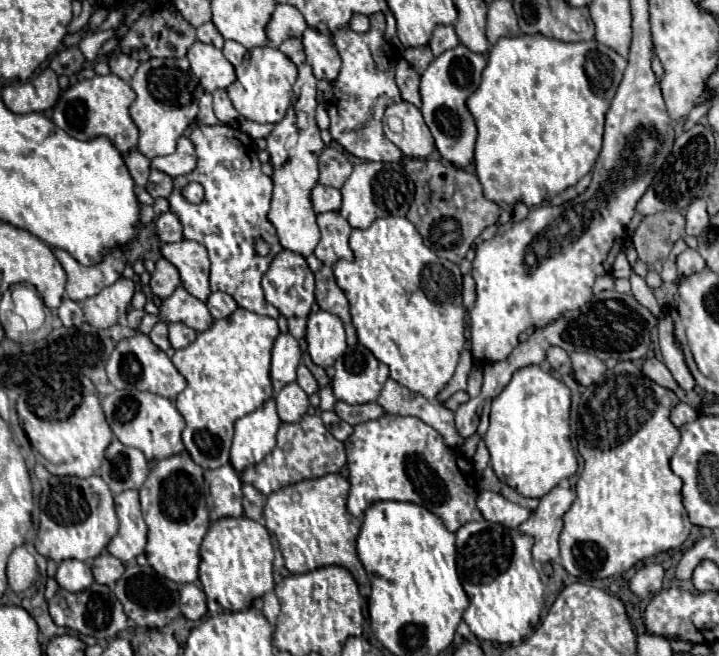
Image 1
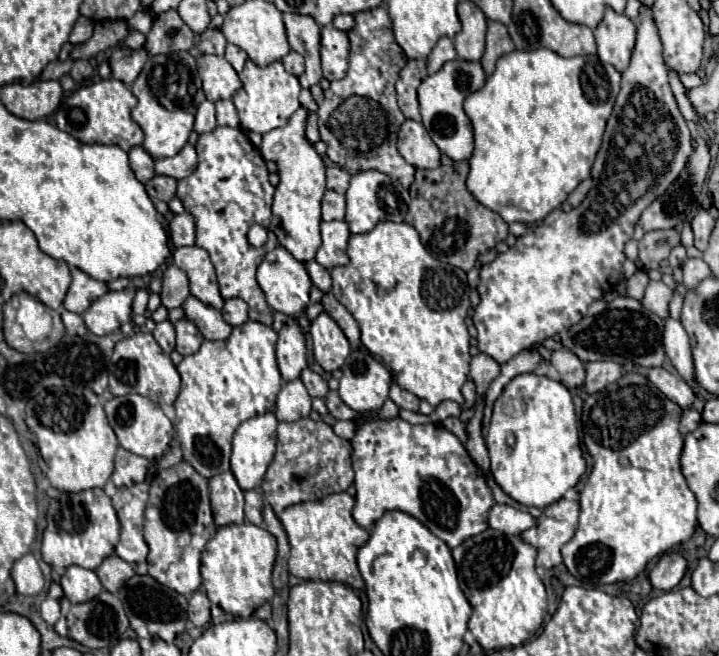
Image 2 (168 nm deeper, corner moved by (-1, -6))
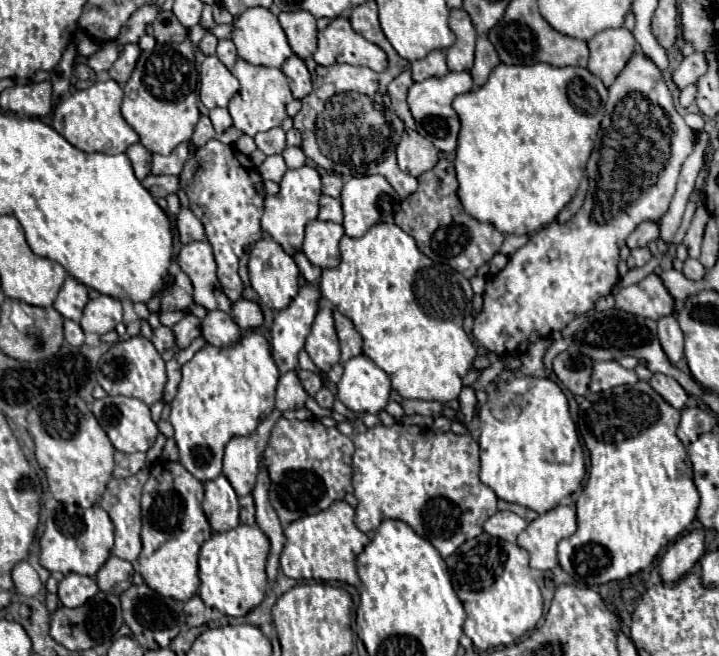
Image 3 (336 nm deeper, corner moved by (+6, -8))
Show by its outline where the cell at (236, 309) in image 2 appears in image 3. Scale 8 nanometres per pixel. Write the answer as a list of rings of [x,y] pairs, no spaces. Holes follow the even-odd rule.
[[[237,300],[237,302],[233,302],[229,314],[231,314],[233,322],[239,328],[243,328],[243,330],[253,330],[253,328],[257,328],[263,322],[261,308],[255,302],[249,302],[249,300]]]

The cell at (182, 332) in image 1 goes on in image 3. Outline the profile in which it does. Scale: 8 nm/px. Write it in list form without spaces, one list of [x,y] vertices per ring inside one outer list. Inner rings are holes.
[[[187,314],[183,320],[179,320],[175,326],[173,326],[173,334],[175,334],[175,344],[179,350],[187,348],[195,338],[201,336],[201,330],[199,330],[199,324],[201,320],[195,318],[193,314]]]

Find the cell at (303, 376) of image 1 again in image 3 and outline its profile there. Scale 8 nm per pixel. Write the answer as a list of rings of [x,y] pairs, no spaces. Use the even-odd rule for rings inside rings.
[[[297,370],[297,376],[299,376],[299,380],[301,380],[301,384],[303,384],[303,388],[305,388],[305,392],[309,396],[315,396],[323,388],[323,380],[317,374],[313,374],[313,372]]]

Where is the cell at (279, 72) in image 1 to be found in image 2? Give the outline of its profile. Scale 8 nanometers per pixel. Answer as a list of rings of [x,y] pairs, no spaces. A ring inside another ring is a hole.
[[[248,59],[244,64],[244,70],[239,73],[239,77],[244,86],[234,94],[232,102],[238,110],[240,124],[246,130],[266,134],[274,128],[284,126],[288,122],[288,118],[300,108],[300,102],[298,102],[300,82],[296,76],[288,74],[280,62],[272,62],[266,68],[260,68]]]

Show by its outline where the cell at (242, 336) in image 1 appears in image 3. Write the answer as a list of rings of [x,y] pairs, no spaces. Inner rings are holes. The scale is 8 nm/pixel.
[[[247,332],[241,340],[231,346],[211,346],[205,344],[189,362],[181,368],[183,378],[179,384],[179,392],[171,402],[169,420],[175,428],[175,442],[179,448],[179,462],[201,482],[213,480],[221,474],[223,448],[233,436],[247,436],[255,430],[255,426],[273,412],[275,408],[275,388],[279,380],[279,370],[271,358],[269,342],[257,332]]]

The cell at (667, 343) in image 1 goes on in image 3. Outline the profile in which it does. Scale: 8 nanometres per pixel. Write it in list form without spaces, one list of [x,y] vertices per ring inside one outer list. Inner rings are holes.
[[[667,316],[667,318],[661,318],[657,320],[657,334],[659,334],[659,340],[661,340],[661,346],[667,354],[667,358],[677,364],[681,358],[683,358],[683,332],[677,324],[677,320],[673,316]]]

